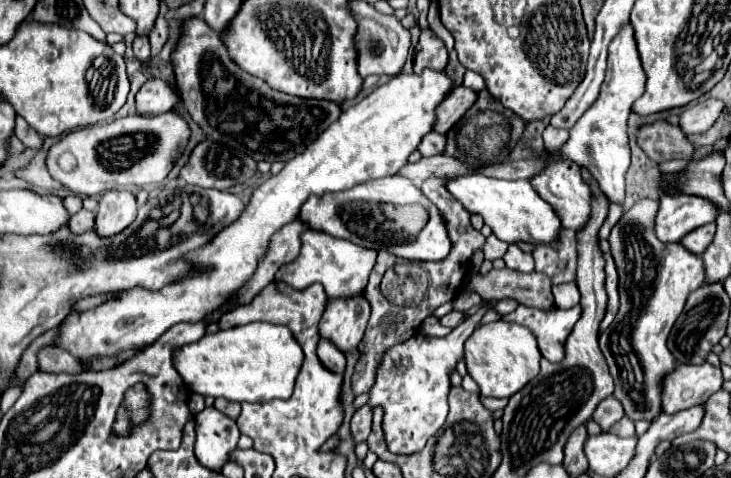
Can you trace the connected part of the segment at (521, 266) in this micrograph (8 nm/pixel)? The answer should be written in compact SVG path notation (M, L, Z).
M516 244L508 246L508 252L504 254L504 262L512 270L520 270L520 272L532 272L534 270L534 258L532 258L532 254L522 252Z

